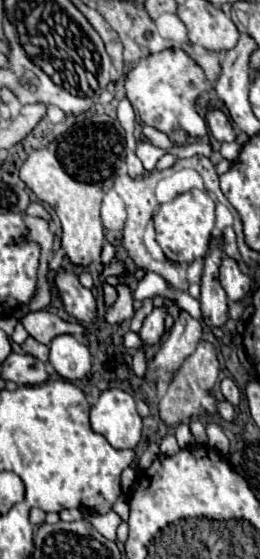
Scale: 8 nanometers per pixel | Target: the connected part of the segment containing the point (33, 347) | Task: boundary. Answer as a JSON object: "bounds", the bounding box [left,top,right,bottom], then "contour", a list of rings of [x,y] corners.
{"bounds":[21,337,49,363],"contour":[[[27,337],[27,339],[25,339],[25,343],[21,345],[21,349],[23,349],[25,353],[29,353],[29,355],[33,355],[33,357],[39,357],[41,361],[45,361],[45,363],[47,363],[49,347],[47,347],[47,345],[43,345],[43,343],[39,343],[39,341],[35,341],[33,337]]]}

